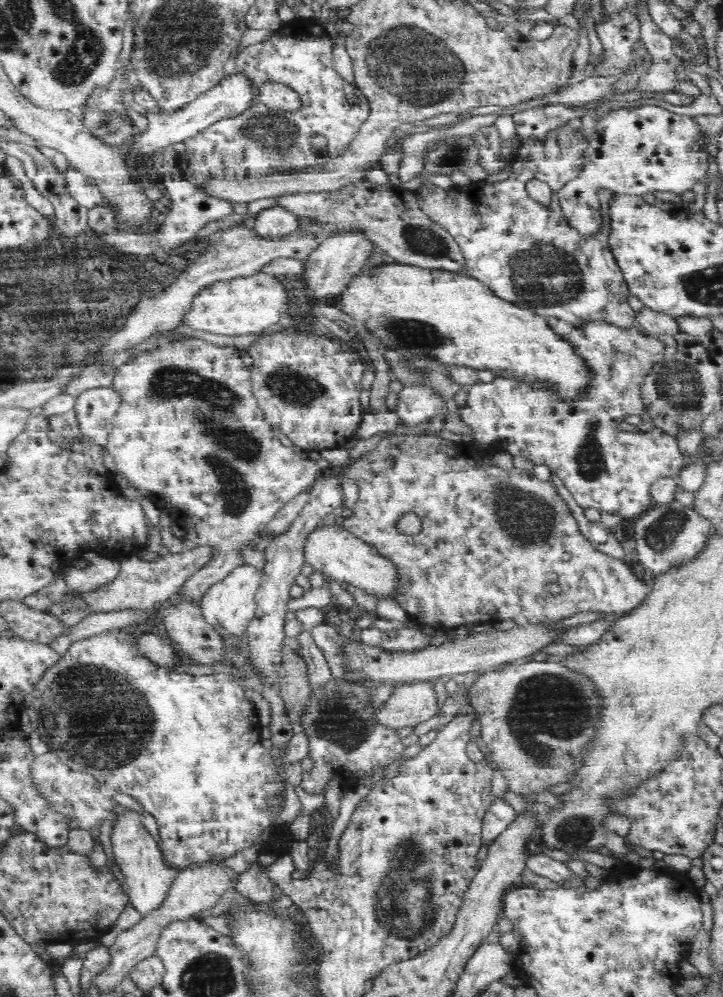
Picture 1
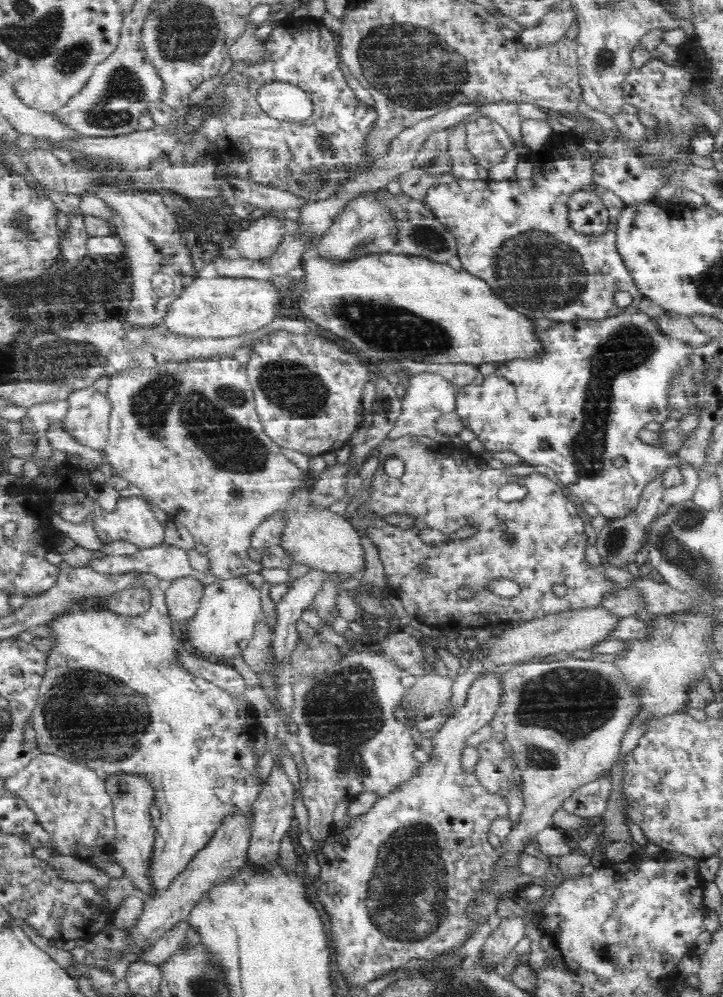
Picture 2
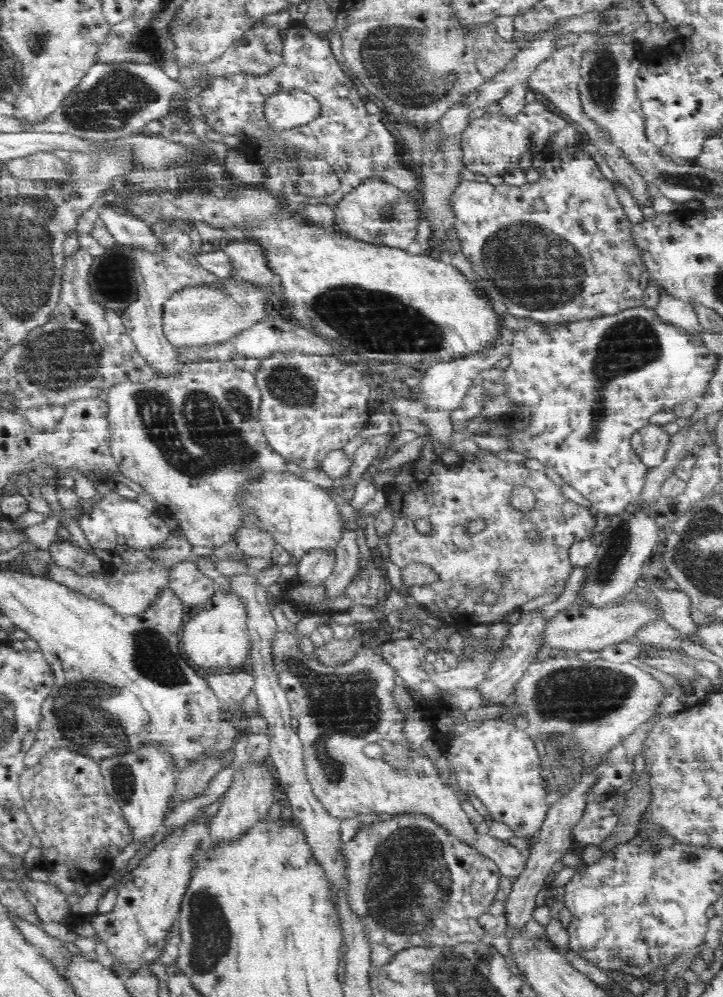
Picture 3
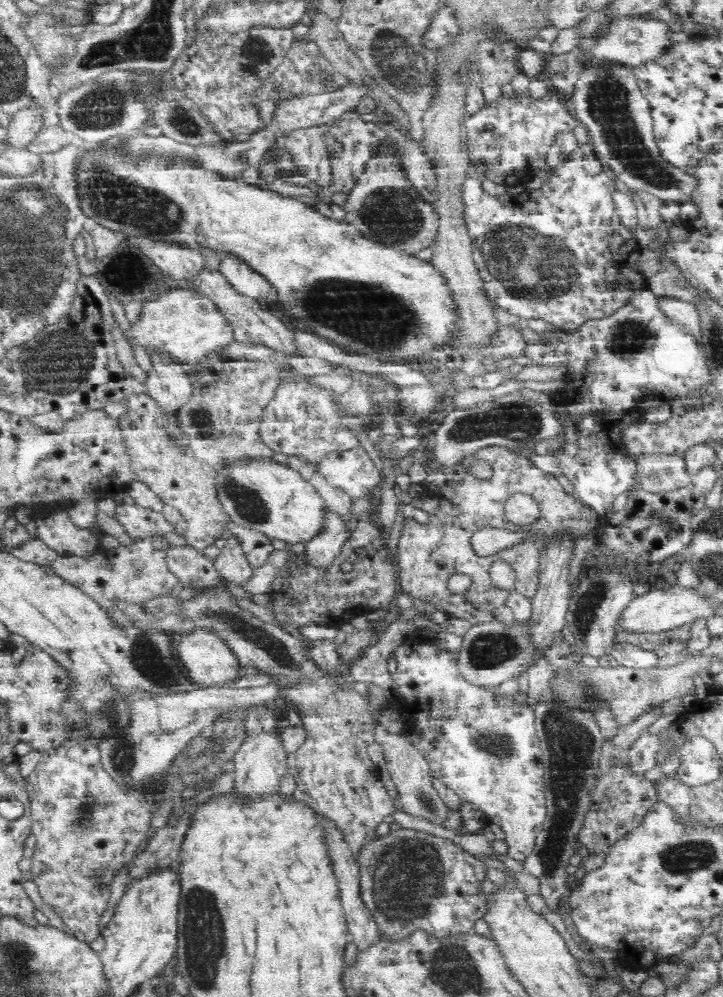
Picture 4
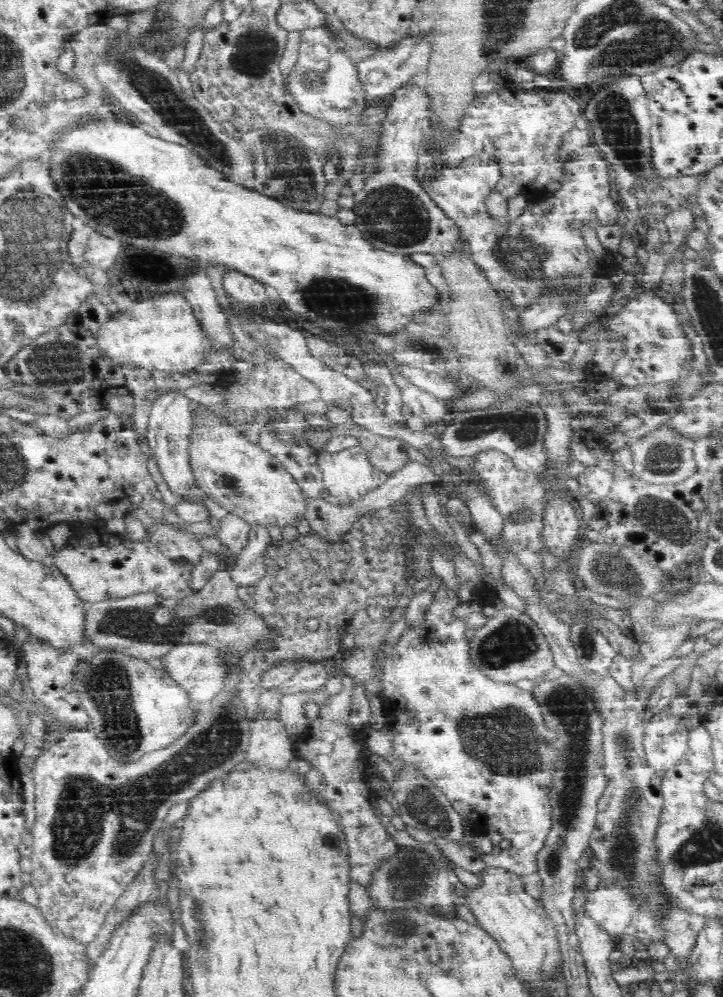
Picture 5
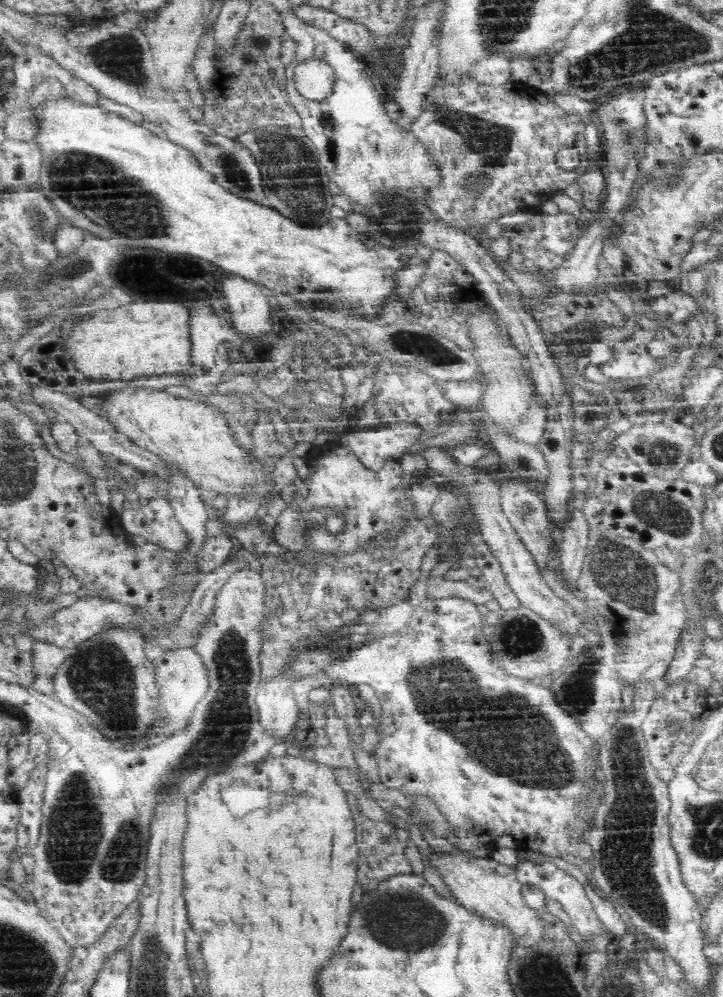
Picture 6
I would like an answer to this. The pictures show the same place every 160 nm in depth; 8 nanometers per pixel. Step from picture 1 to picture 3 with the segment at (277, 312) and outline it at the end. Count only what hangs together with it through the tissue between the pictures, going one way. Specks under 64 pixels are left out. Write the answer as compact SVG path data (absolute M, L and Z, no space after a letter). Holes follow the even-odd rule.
M231 277L222 279L222 290L211 286L188 286L174 292L163 304L164 337L174 349L212 347L234 339L240 332L260 322L267 312L266 294L255 286L247 286Z

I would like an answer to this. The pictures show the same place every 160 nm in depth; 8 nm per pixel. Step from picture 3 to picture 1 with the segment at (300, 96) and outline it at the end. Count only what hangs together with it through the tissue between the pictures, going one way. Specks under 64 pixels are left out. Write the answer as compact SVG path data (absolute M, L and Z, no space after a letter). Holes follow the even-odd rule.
M264 81L259 88L258 100L266 108L282 112L296 112L302 108L300 93L279 82Z

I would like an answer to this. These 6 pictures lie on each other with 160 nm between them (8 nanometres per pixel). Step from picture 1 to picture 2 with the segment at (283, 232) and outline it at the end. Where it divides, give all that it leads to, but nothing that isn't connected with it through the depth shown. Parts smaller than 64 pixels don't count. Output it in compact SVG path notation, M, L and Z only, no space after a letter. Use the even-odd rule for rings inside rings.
M264 215L252 220L247 229L240 229L236 234L232 252L242 258L268 262L268 258L272 258L281 244L284 231L280 219Z

